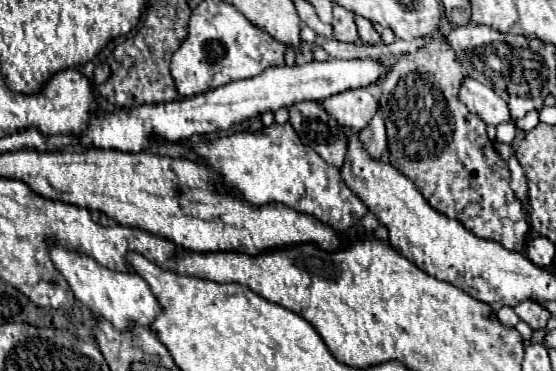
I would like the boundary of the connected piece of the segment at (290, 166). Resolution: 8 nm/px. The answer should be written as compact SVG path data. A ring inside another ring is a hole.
M290 123L272 125L256 133L236 133L232 137L222 137L212 143L192 143L180 141L184 147L196 151L206 163L222 173L224 185L240 191L250 205L282 203L300 213L314 215L316 219L332 225L334 229L346 231L354 227L366 213L366 205L346 187L340 171L320 159L316 151L302 145L296 139Z

